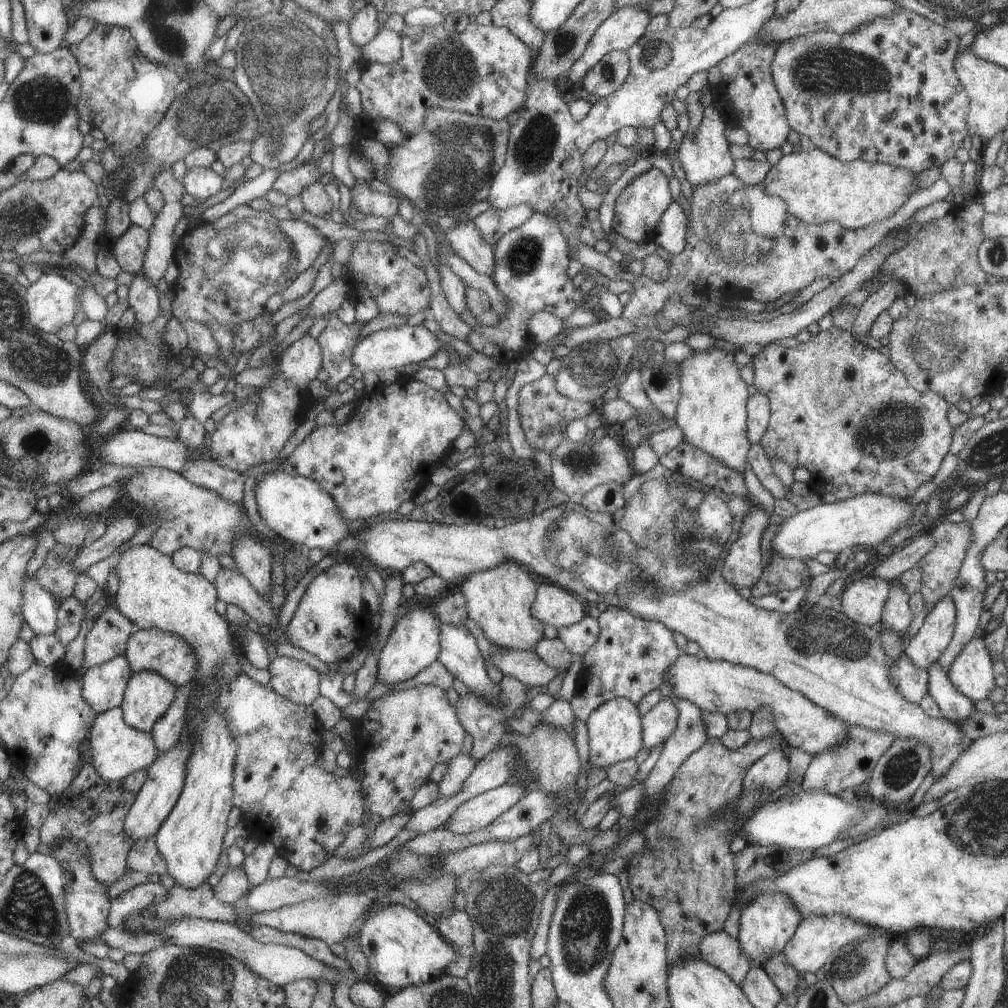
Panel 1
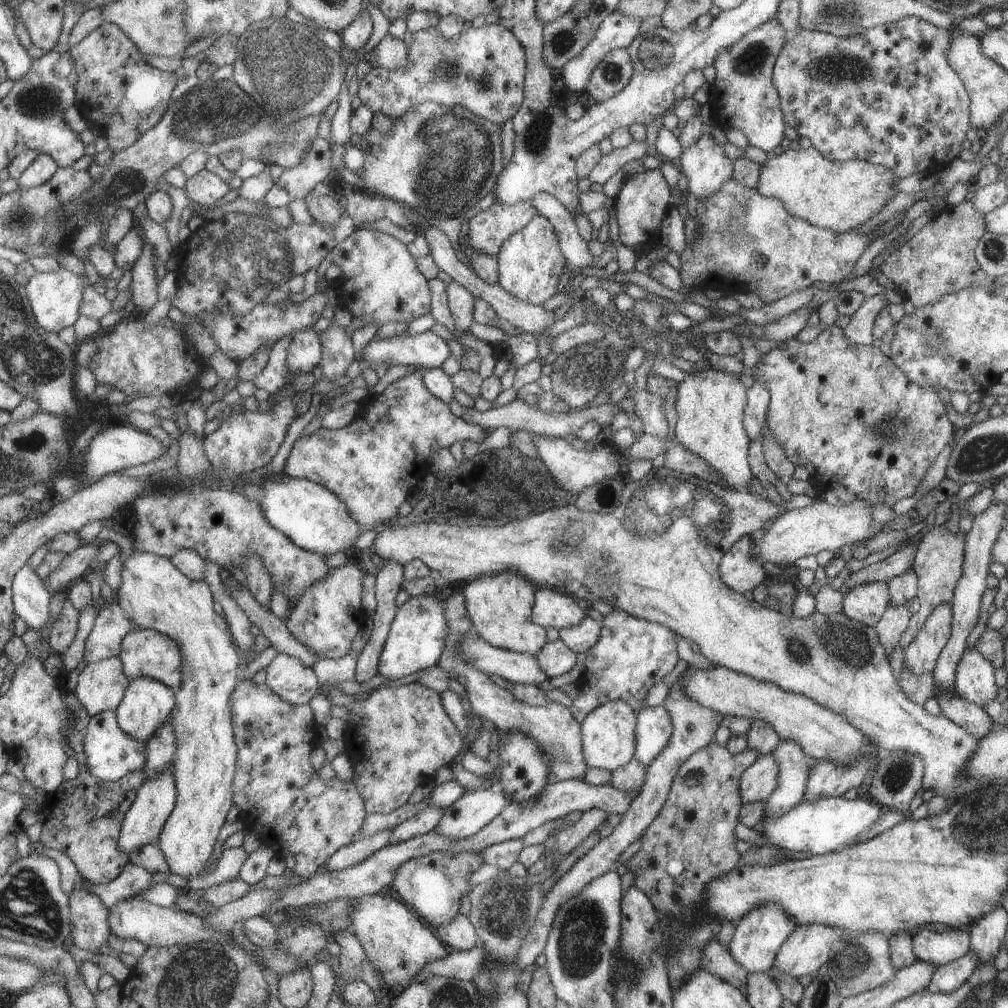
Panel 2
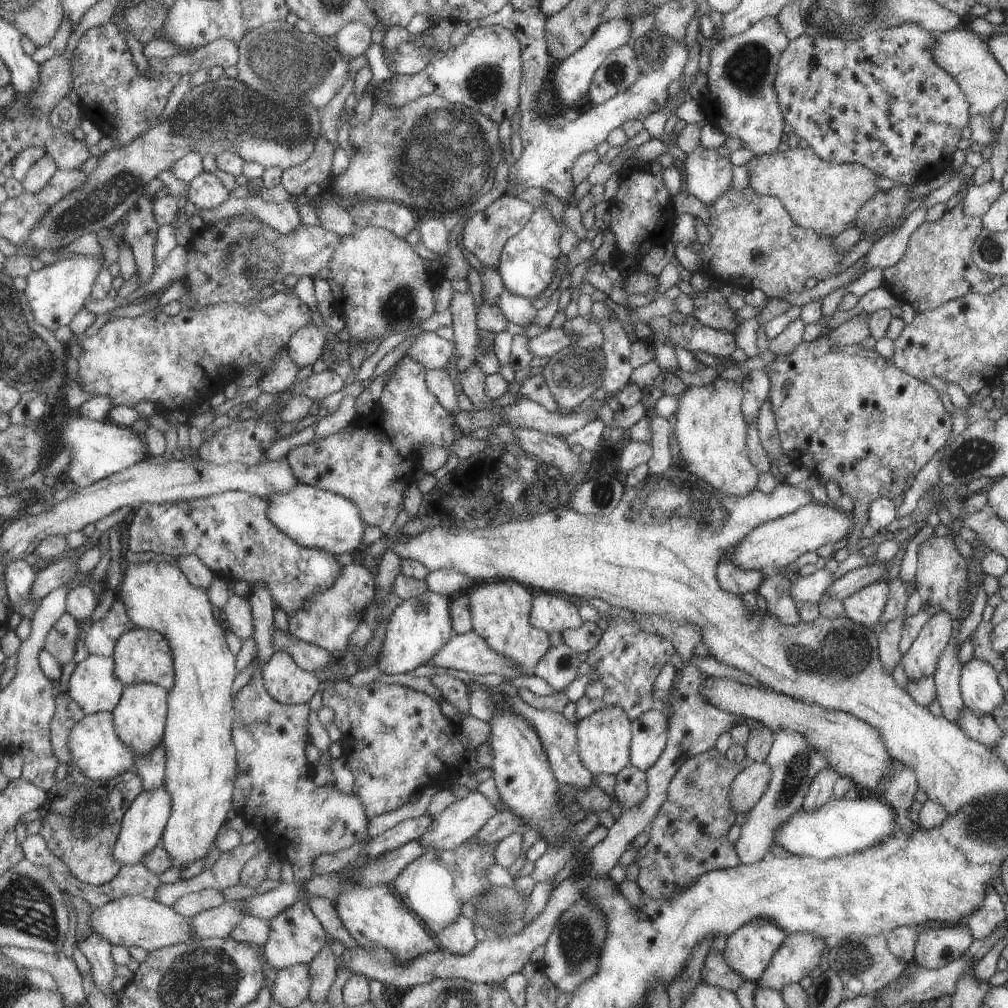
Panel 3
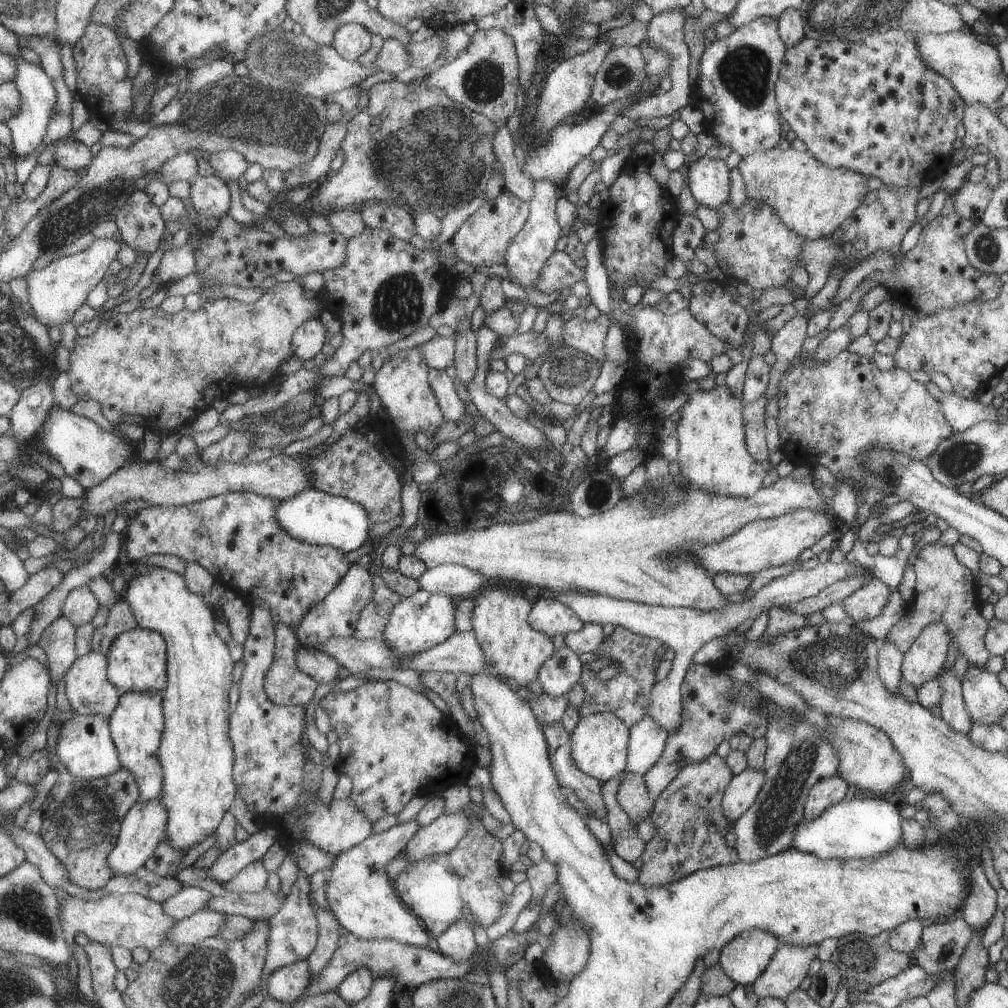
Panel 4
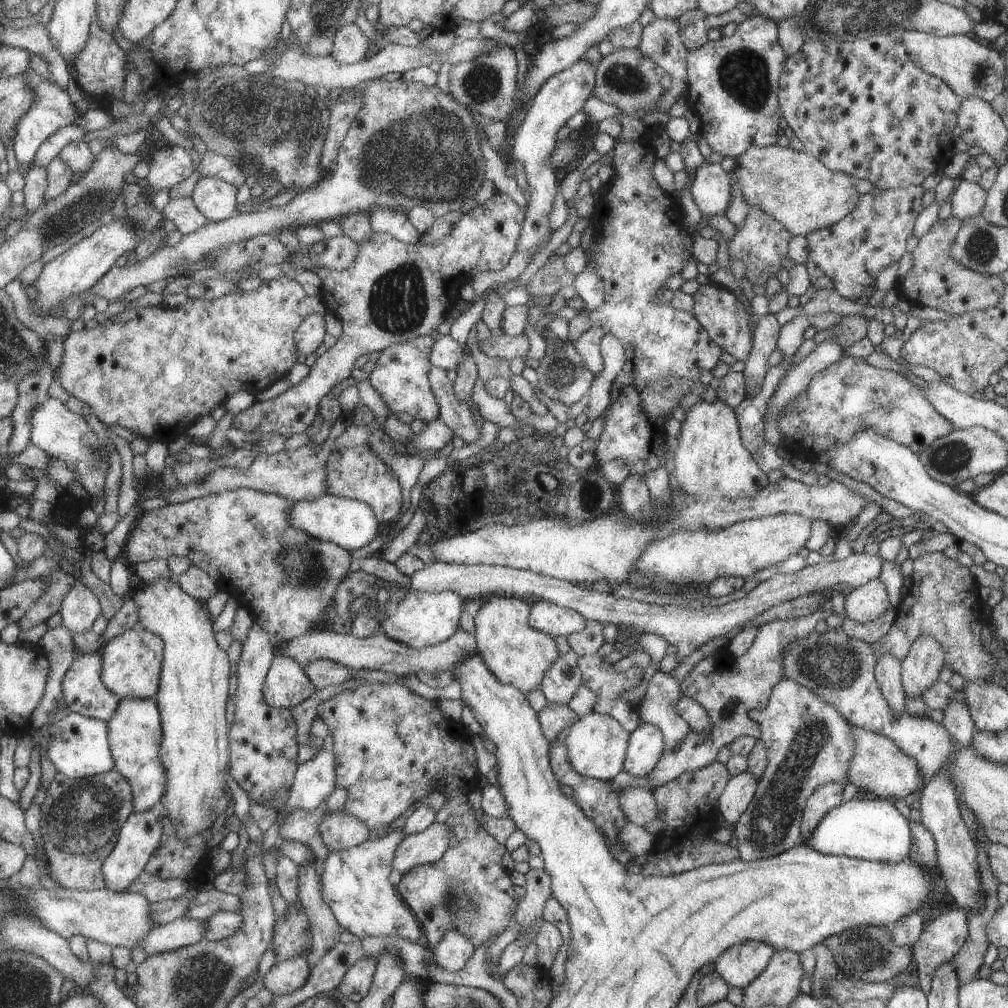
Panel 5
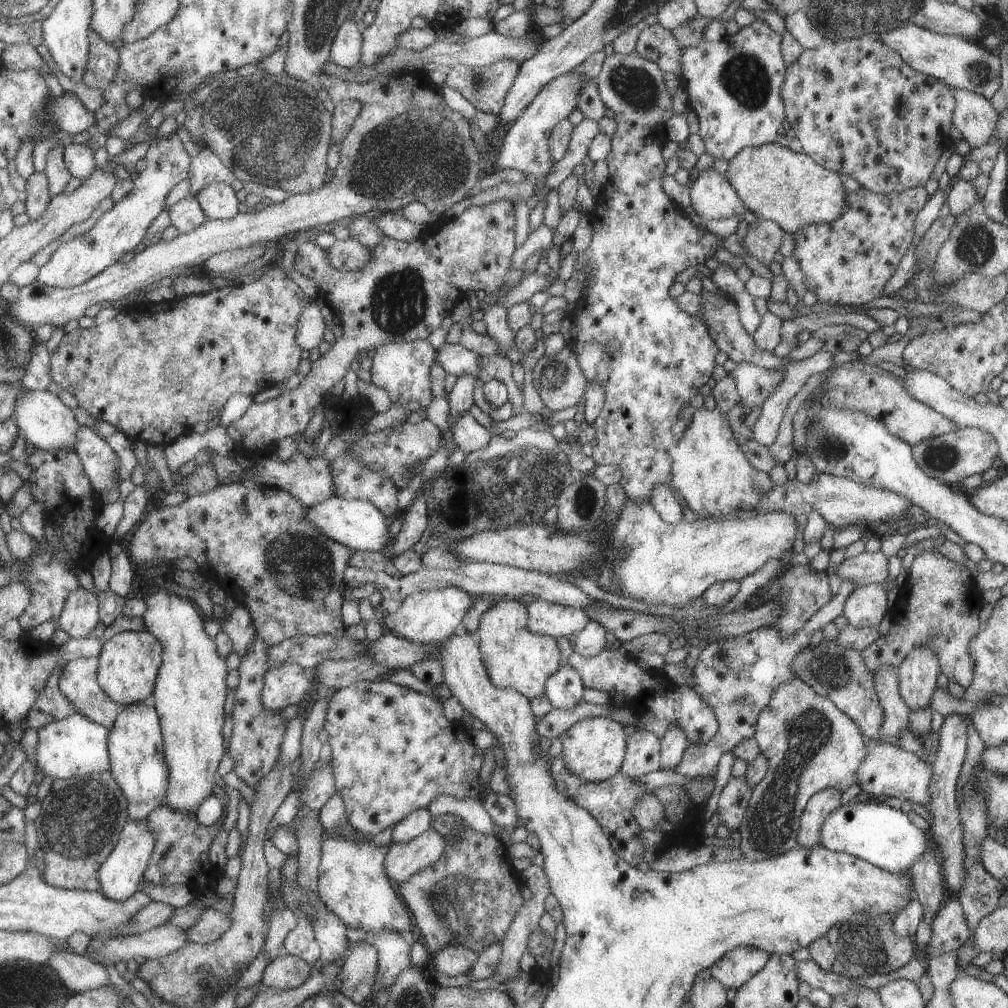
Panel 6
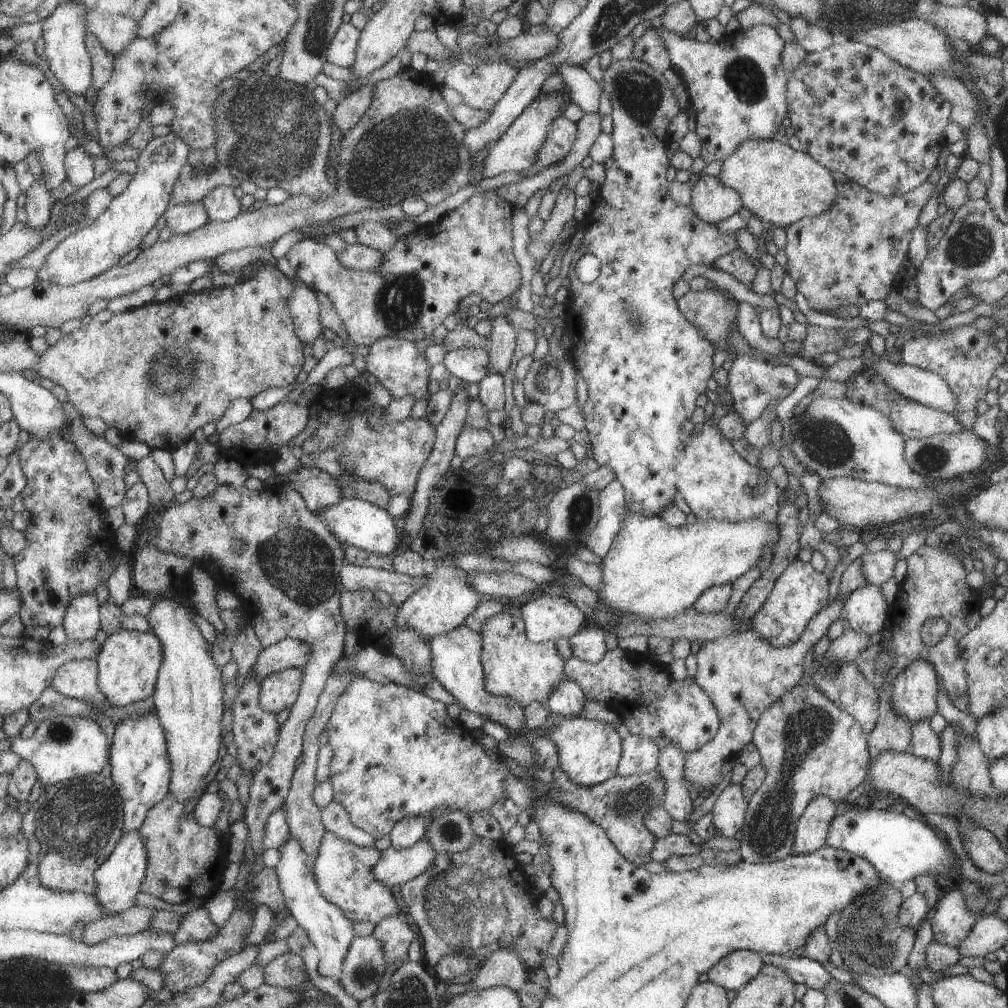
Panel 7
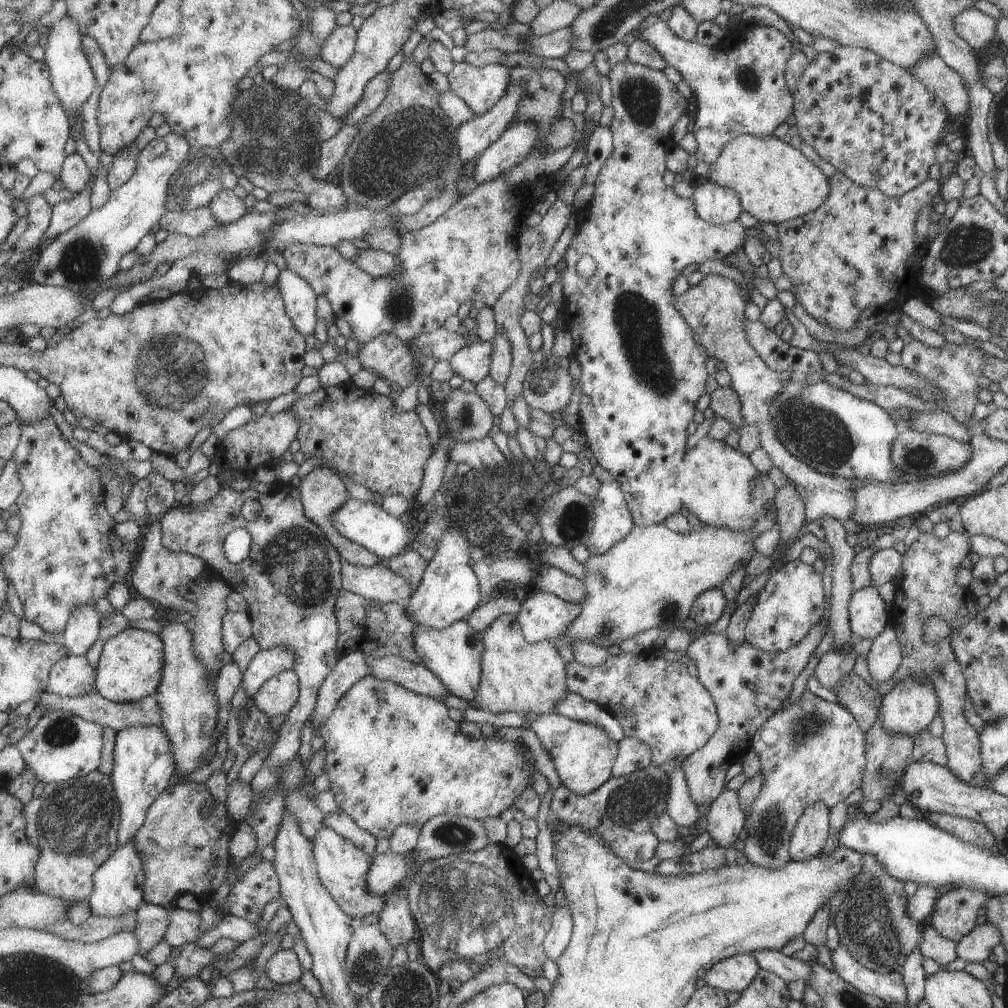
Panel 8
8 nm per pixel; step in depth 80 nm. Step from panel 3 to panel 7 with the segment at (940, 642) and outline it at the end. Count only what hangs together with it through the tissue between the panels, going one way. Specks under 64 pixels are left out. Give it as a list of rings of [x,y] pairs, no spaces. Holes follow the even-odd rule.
[[[915,659],[893,678],[892,711],[907,717],[911,725],[935,712],[935,671],[930,662]]]

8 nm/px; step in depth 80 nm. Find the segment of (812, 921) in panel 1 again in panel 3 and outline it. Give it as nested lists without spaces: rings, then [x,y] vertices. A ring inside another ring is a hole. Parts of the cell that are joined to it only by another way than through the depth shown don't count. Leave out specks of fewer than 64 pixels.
[[[794,932],[775,950],[774,956],[762,976],[756,980],[757,987],[773,990],[784,989],[786,984],[798,983],[818,966],[826,945],[832,939],[822,939],[810,932]]]

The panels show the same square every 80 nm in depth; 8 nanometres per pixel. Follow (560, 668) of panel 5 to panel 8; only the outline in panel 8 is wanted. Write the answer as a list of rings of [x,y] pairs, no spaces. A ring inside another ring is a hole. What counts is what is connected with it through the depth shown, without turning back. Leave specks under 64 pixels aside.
[[[567,690],[565,697],[553,709],[549,709],[548,712],[570,718],[571,720],[599,725],[603,727],[603,730],[606,730],[606,733],[616,743],[624,737],[620,722],[615,717],[612,717],[607,710],[569,690]]]

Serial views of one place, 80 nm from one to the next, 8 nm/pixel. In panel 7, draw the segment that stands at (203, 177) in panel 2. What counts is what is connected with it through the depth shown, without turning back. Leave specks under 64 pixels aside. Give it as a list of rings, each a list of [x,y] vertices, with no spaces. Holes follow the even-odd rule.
[[[227,185],[212,188],[200,201],[205,207],[209,221],[228,221],[241,212],[239,199]]]

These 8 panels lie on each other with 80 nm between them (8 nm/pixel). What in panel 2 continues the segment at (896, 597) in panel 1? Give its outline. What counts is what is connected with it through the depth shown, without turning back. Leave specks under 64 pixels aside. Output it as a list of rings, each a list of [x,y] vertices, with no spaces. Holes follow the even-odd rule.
[[[888,604],[882,617],[874,624],[873,628],[881,640],[887,656],[890,650],[898,644],[899,637],[905,630],[910,616],[911,614],[904,604],[897,606]]]

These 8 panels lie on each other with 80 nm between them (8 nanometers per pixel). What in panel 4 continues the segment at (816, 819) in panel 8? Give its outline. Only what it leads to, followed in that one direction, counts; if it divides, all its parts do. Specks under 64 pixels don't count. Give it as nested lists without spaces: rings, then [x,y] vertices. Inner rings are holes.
[[[838,775],[819,781],[810,790],[809,797],[806,799],[802,820],[811,822],[811,820],[817,819],[819,814],[843,800],[847,788],[846,780]]]

